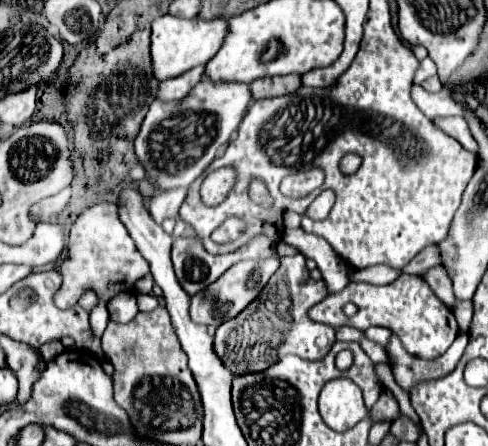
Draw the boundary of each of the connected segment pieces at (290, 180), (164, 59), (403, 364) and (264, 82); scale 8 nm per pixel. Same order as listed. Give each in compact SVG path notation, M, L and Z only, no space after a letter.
M311 168L311 170L299 170L285 176L279 190L281 194L289 198L303 198L305 194L313 192L321 186L324 181L324 172L320 168Z
M165 14L161 18L153 20L153 34L151 34L151 56L153 56L153 74L159 80L175 78L183 72L187 72L193 66L207 64L217 50L223 46L227 36L227 18L215 18L215 20L185 20L177 18L173 14Z
M371 326L369 330L365 330L365 334L367 338L375 340L387 350L395 380L407 392L417 382L443 378L452 372L469 344L469 334L461 332L453 342L453 346L442 356L434 360L423 360L417 356L409 356L407 350L401 346L397 334L393 334L391 330L385 330L381 326Z
M287 74L287 76L271 76L271 78L259 78L251 84L253 98L275 98L295 92L301 86L299 74Z

